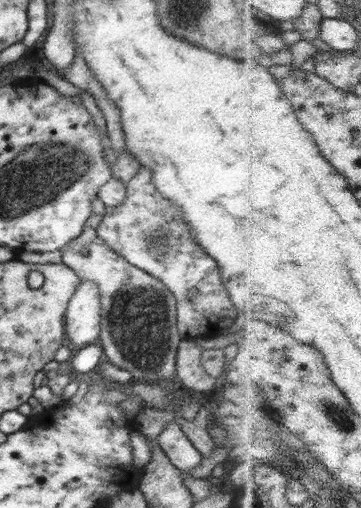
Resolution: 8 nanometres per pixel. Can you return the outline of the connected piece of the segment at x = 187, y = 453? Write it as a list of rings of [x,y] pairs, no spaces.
[[[175,421],[163,429],[163,432],[158,436],[157,441],[160,449],[164,451],[166,457],[171,461],[171,464],[176,468],[179,468],[181,473],[186,471],[190,473],[195,467],[202,465],[203,456],[181,432],[180,426]]]

